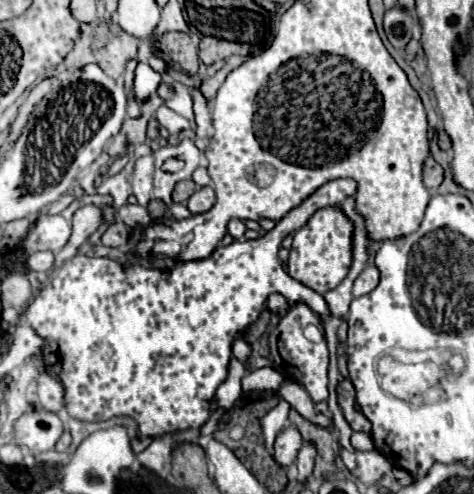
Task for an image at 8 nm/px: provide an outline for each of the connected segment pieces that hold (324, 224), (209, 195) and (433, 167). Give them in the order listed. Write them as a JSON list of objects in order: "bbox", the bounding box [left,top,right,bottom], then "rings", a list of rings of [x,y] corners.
[{"bbox":[286,207,354,295],"rings":[[[324,207],[316,211],[310,221],[294,233],[290,259],[286,263],[288,275],[320,295],[334,289],[346,277],[352,263],[352,229],[354,225],[346,219],[342,211],[334,207]]]},{"bbox":[188,187,216,215],"rings":[[[202,187],[198,189],[190,199],[188,199],[188,209],[192,215],[198,215],[198,213],[206,213],[216,201],[216,195],[214,195],[214,189],[212,187]]]},{"bbox":[422,157,442,189],"rings":[[[428,157],[428,159],[424,161],[422,179],[424,179],[424,185],[426,185],[428,189],[438,189],[438,185],[442,183],[442,167],[440,167],[432,157]]]}]

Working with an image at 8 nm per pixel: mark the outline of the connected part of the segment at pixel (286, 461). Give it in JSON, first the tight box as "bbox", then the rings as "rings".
{"bbox":[274,425,302,467],"rings":[[[294,425],[286,427],[274,443],[274,459],[280,467],[290,467],[296,461],[296,455],[302,447],[302,435],[298,433],[298,429]]]}

